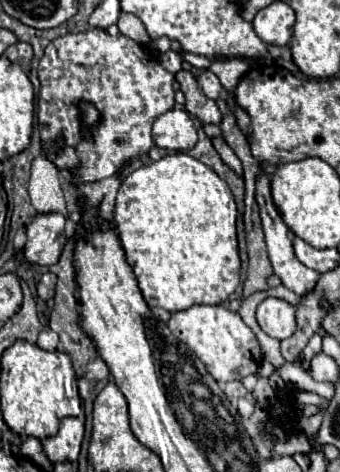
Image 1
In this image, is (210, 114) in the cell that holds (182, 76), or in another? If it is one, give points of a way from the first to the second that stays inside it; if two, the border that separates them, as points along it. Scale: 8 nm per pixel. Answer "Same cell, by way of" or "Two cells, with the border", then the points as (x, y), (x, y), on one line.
Same cell, by way of (192, 101)

